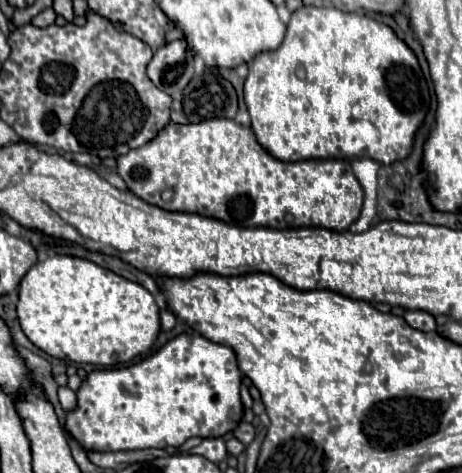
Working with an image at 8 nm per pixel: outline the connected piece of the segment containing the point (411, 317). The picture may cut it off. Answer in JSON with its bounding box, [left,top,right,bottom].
[405,310,437,332]

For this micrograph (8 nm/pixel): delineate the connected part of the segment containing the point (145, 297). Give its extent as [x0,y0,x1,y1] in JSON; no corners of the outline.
[16,254,161,366]

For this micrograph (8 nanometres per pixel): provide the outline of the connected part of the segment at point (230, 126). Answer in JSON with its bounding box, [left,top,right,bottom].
[117,118,363,232]

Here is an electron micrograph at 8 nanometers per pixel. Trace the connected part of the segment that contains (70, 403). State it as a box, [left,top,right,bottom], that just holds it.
[59,386,77,410]

